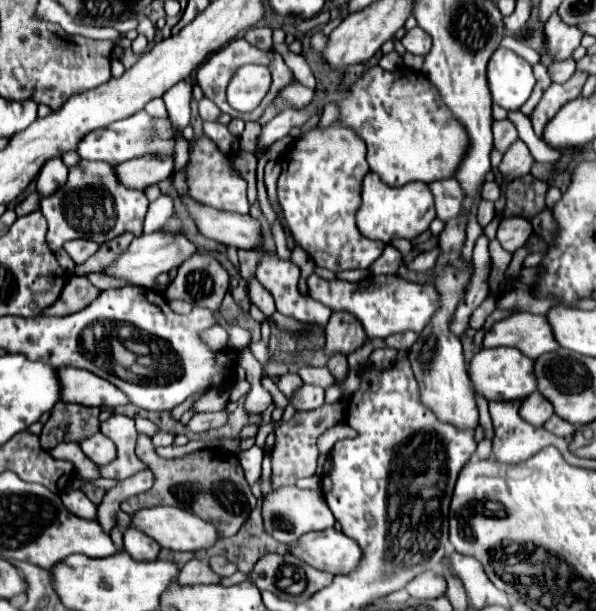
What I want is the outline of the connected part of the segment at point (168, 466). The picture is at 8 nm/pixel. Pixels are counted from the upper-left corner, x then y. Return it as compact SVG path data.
M138 434L136 456L154 472L154 486L148 492L136 494L120 504L120 508L130 516L134 516L142 508L172 504L172 506L190 510L200 518L208 518L210 522L220 524L220 530L224 532L224 536L234 536L242 528L242 524L248 520L248 514L252 512L252 508L256 506L256 498L250 492L250 484L244 476L238 456L232 452L204 448L204 450L186 454L182 458L164 460L156 454L150 442L150 436Z

